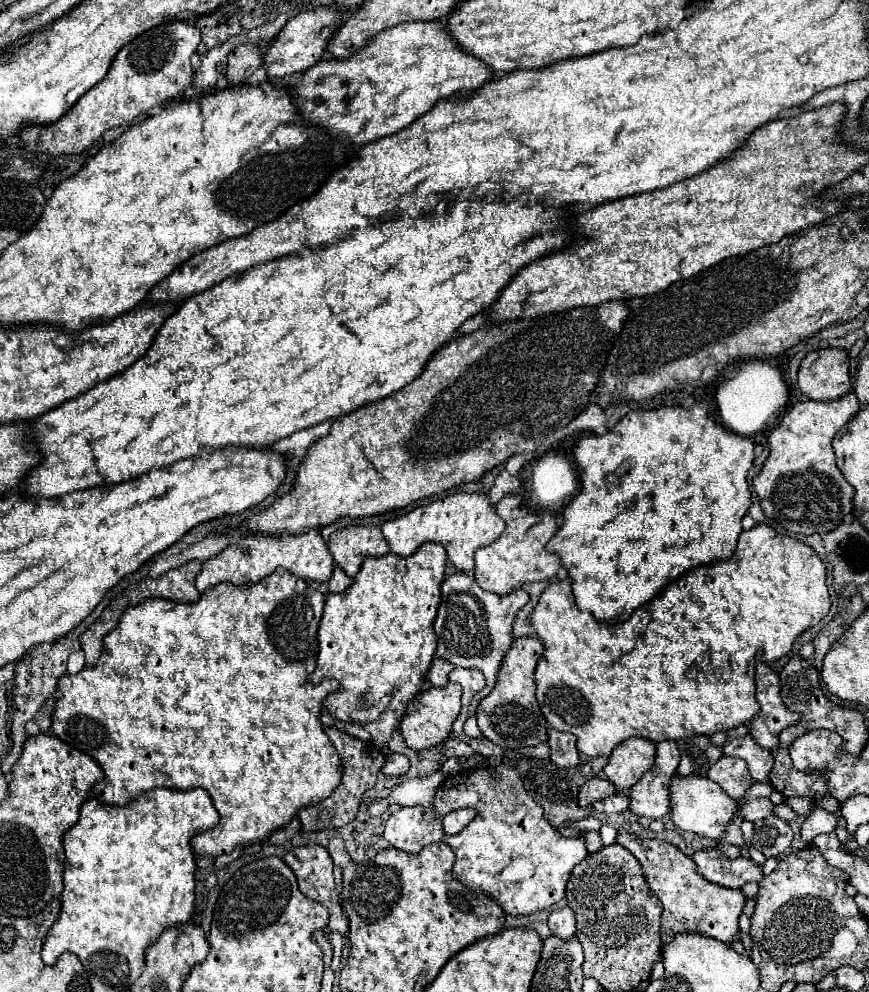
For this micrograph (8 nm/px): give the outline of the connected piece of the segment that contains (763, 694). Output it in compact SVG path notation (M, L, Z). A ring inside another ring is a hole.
M764 662L756 664L756 700L760 704L760 712L748 724L750 736L762 748L776 748L778 734L784 728L796 724L800 716L784 708L784 702L780 698L778 674Z

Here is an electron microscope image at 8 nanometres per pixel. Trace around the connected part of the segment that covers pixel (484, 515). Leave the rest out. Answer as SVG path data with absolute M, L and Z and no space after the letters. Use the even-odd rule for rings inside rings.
M456 492L442 500L416 506L414 510L388 520L382 524L382 534L386 536L390 550L398 556L410 556L424 542L438 542L444 546L450 562L462 572L474 572L474 552L490 542L494 542L506 530L504 520L496 514L486 494L466 494Z

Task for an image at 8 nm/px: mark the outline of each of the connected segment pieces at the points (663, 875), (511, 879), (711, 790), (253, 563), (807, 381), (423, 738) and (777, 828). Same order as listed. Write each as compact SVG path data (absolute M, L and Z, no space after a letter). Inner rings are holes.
M618 830L616 842L638 858L646 874L646 880L650 884L650 890L660 898L664 906L664 912L662 912L664 944L672 940L672 936L684 930L708 934L710 938L732 944L732 938L738 934L738 916L742 914L746 904L746 896L742 894L742 890L726 890L724 886L716 886L704 880L698 874L696 864L684 852L680 852L676 846L664 840L642 840L628 832Z
M504 764L482 766L482 768L476 768L474 772L448 776L434 796L434 808L438 814L434 820L426 820L424 810L420 806L400 808L398 812L390 814L390 818L386 822L384 838L390 842L390 846L394 846L402 852L412 852L412 854L422 850L424 844L432 844L432 842L448 844L456 856L452 876L456 876L456 880L460 880L472 890L476 891L476 886L478 886L486 896L496 900L506 914L512 914L512 916L534 914L538 910L558 904L564 898L566 882L568 882L572 868L588 856L586 842L582 838L558 836L558 832L544 818L544 810L540 808L540 804L536 804L532 800L532 796L528 796L528 792L524 790L518 772ZM458 808L474 808L478 812L478 816L460 834L448 836L442 830L442 818L448 812L458 810Z
M674 774L668 790L670 790L670 814L676 828L698 834L698 836L706 836L712 840L722 838L728 822L732 820L736 812L736 800L732 800L730 796L724 796L724 790L720 790L716 782L704 776Z
M312 528L308 532L300 534L288 534L282 532L278 538L274 536L246 536L238 542L224 548L218 556L206 560L202 564L202 572L196 578L198 592L204 592L208 586L216 586L220 582L230 582L234 586L258 582L264 576L272 574L276 568L286 568L288 572L304 578L304 580L316 580L316 582L328 582L332 578L334 570L334 558L328 552L328 546L324 538L320 536L318 528Z
M826 348L810 352L798 370L798 386L804 396L816 402L836 400L850 392L848 352Z
M448 682L444 688L428 688L422 690L406 708L406 714L400 722L400 732L406 740L408 748L424 750L432 746L440 746L448 740L452 732L452 722L460 714L460 684Z
M768 816L760 822L754 822L754 836L752 846L760 850L766 858L778 858L780 854L786 854L790 848L790 842L794 838L792 828L786 820L778 816Z

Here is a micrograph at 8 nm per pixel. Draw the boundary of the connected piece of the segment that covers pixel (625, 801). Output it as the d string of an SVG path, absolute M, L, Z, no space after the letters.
M616 792L614 796L604 798L604 800L596 802L596 804L594 804L594 810L596 810L596 812L600 812L600 814L624 812L624 810L628 810L628 804L630 804L630 798L628 798L628 796L624 796L624 794L620 794L620 792Z

